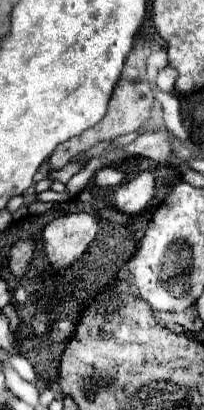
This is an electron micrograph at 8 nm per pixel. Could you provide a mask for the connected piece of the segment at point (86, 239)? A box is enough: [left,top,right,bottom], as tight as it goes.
[45,213,99,267]

